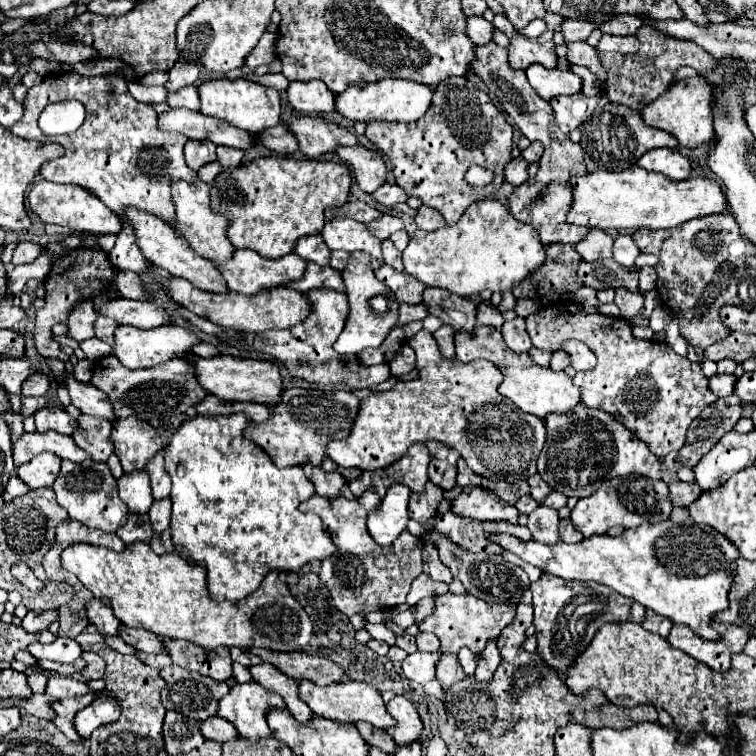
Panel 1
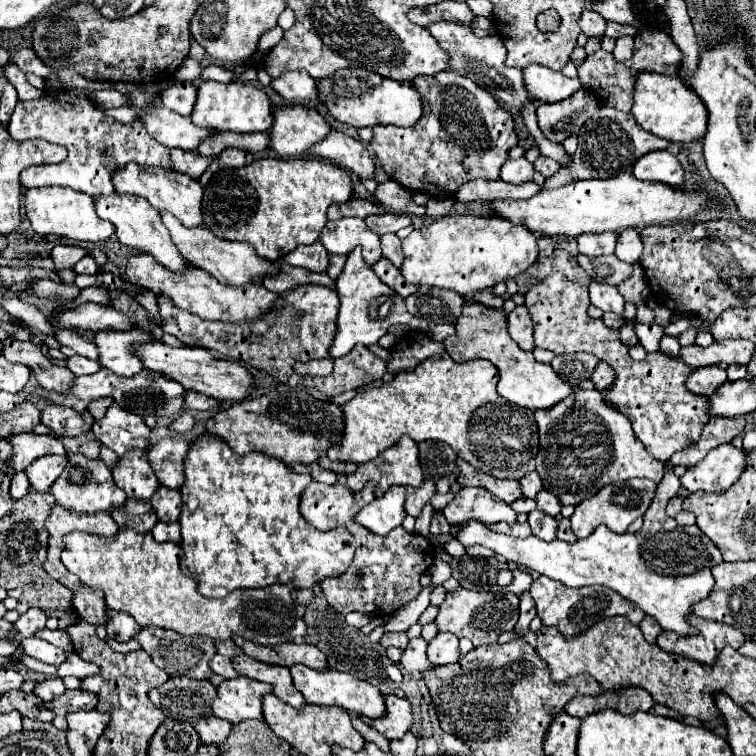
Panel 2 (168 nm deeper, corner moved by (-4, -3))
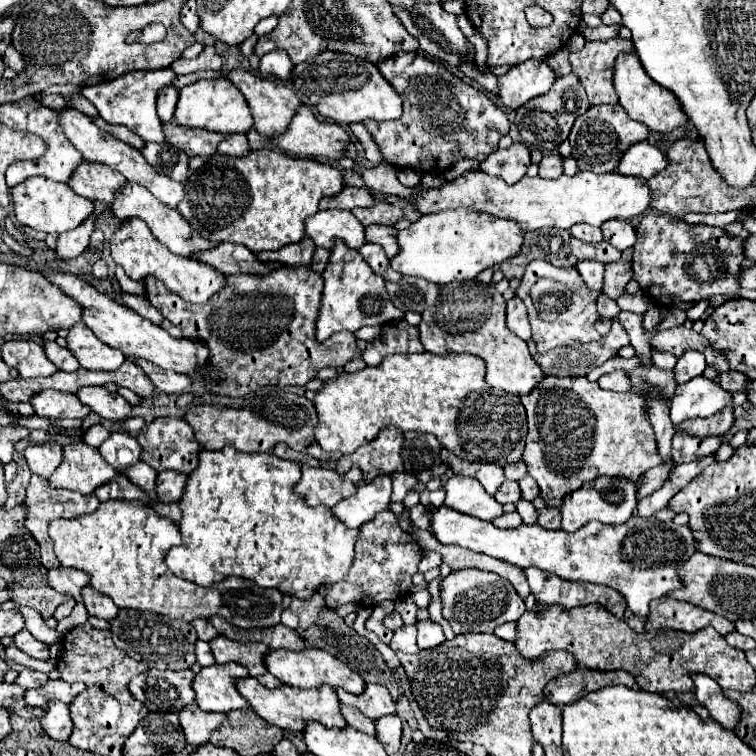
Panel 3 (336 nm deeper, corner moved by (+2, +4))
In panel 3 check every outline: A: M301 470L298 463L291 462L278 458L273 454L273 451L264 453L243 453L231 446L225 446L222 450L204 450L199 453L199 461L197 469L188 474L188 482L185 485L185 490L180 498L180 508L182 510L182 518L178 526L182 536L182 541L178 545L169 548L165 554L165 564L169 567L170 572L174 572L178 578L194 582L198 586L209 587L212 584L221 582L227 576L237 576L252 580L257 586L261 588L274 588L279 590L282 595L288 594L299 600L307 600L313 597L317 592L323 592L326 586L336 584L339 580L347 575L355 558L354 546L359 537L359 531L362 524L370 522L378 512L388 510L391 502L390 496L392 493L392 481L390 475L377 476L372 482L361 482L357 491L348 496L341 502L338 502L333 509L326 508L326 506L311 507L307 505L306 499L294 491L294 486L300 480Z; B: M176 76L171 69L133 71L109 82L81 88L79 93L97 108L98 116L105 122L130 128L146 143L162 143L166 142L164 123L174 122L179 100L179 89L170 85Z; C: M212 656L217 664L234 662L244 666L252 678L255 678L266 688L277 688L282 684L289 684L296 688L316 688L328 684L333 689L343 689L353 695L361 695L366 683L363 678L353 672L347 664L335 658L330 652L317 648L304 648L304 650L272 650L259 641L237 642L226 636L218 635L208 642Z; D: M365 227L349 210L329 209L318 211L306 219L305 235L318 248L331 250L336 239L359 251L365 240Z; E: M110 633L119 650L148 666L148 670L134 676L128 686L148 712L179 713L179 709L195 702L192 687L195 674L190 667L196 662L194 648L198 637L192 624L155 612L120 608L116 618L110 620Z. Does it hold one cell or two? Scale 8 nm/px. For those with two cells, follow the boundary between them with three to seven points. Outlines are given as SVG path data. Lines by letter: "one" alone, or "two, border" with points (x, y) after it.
A: two, border (331, 509), (330, 511), (347, 527), (359, 529)
B: two, border (169, 85), (164, 85), (157, 92), (155, 98), (155, 111), (157, 117), (163, 123)
C: two, border (270, 649), (262, 658), (262, 661), (264, 667), (281, 682)
D: one
E: two, border (189, 668), (176, 670), (170, 668), (148, 669)

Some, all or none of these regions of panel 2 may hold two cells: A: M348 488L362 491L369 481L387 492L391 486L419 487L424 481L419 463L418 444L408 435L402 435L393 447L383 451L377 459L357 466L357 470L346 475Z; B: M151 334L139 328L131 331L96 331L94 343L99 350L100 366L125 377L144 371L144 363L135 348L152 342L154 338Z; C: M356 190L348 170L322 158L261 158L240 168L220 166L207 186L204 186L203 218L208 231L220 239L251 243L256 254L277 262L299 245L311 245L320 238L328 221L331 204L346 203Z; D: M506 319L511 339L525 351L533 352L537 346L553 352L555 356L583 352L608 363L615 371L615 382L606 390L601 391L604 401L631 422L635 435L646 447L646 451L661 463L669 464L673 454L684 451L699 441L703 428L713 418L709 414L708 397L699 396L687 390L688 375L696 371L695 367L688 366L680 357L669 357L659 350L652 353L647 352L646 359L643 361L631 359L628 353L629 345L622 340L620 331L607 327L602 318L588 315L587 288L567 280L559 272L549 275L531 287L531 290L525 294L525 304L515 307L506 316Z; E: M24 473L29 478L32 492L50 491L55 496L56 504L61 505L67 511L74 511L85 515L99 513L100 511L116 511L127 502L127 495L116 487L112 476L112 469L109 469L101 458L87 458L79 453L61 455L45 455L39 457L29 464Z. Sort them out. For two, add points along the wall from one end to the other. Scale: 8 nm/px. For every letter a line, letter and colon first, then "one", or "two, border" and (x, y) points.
A: one
B: one
C: one
D: two, border (524, 304), (533, 325), (533, 343), (535, 346)
E: two, border (68, 456), (66, 465), (50, 485), (50, 490)

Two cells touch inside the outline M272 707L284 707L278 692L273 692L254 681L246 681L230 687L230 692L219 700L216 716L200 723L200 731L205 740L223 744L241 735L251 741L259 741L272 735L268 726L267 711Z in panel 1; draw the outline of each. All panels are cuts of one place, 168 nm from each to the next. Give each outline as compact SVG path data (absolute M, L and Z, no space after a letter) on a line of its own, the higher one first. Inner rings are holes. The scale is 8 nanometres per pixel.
M246 681L230 687L230 692L219 700L217 716L228 720L235 726L238 735L251 741L259 741L272 735L268 726L267 711L272 707L284 707L278 692L273 692L254 681Z
M217 715L203 720L200 723L200 731L205 740L219 742L219 744L234 740L238 736L235 726Z

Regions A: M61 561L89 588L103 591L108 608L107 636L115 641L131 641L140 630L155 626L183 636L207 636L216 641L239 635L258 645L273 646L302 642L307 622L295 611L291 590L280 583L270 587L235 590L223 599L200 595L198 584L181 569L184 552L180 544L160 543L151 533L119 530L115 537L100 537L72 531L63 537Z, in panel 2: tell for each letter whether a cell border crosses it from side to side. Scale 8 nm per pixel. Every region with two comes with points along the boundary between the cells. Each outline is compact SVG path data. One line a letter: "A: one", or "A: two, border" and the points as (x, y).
A: two, border (108, 610), (126, 612), (141, 628)

